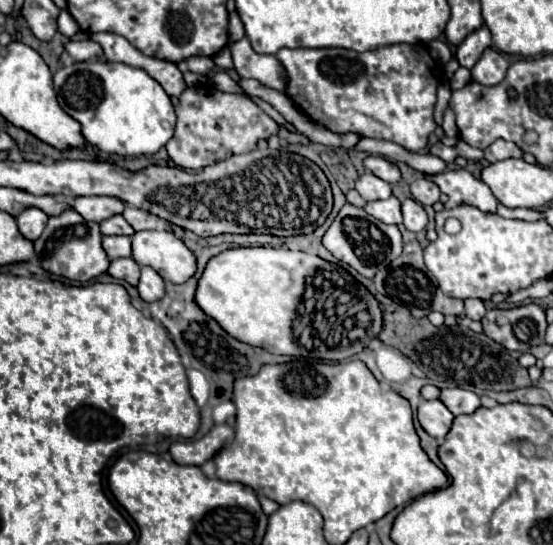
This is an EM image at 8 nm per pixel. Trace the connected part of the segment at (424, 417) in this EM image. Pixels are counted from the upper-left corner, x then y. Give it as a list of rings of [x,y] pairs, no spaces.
[[[423,401],[417,411],[421,427],[435,439],[443,441],[453,425],[453,413],[441,401]]]

